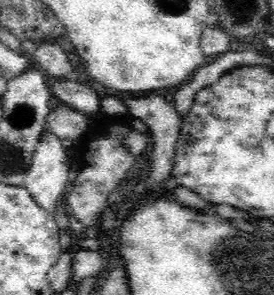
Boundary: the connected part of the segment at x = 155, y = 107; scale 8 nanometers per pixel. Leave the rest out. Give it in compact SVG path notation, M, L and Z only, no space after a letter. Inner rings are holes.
M147 92L142 95L144 97L138 97L138 99L132 99L130 97L128 99L126 93L118 93L116 97L118 99L124 99L125 106L128 108L132 118L141 119L148 127L147 137L153 146L153 160L150 166L148 181L150 181L150 192L152 194L159 193L160 195L166 193L164 181L168 181L168 175L170 175L174 167L175 145L180 135L183 119L176 111L175 106L172 106L164 96L154 94L154 92Z

